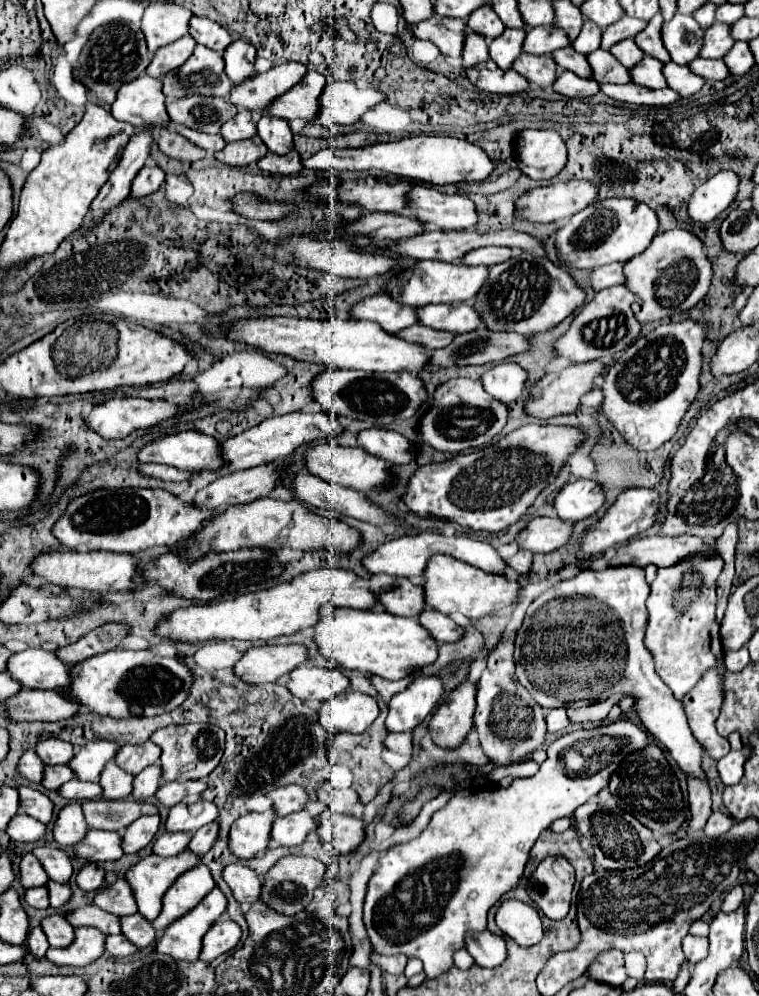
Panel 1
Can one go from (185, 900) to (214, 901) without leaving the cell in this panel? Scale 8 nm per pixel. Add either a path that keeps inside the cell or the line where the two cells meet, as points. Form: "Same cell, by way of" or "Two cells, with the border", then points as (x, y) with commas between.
Two cells, with the border (160, 934), (163, 930), (167, 929), (167, 926), (174, 923), (175, 918), (184, 917), (186, 913), (190, 913), (217, 886)

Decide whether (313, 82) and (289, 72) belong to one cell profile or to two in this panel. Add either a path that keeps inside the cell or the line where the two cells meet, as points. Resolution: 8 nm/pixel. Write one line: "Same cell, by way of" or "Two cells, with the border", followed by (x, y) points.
Two cells, with the border (266, 114), (271, 102), (274, 102), (275, 98), (287, 93), (287, 90), (292, 89), (294, 85), (297, 85), (309, 70)

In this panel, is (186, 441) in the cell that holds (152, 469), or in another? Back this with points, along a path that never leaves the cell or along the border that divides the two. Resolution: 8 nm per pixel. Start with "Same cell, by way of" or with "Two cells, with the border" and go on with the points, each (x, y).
Two cells, with the border (143, 464), (157, 463), (162, 465), (169, 465), (175, 467), (176, 469), (198, 475)

